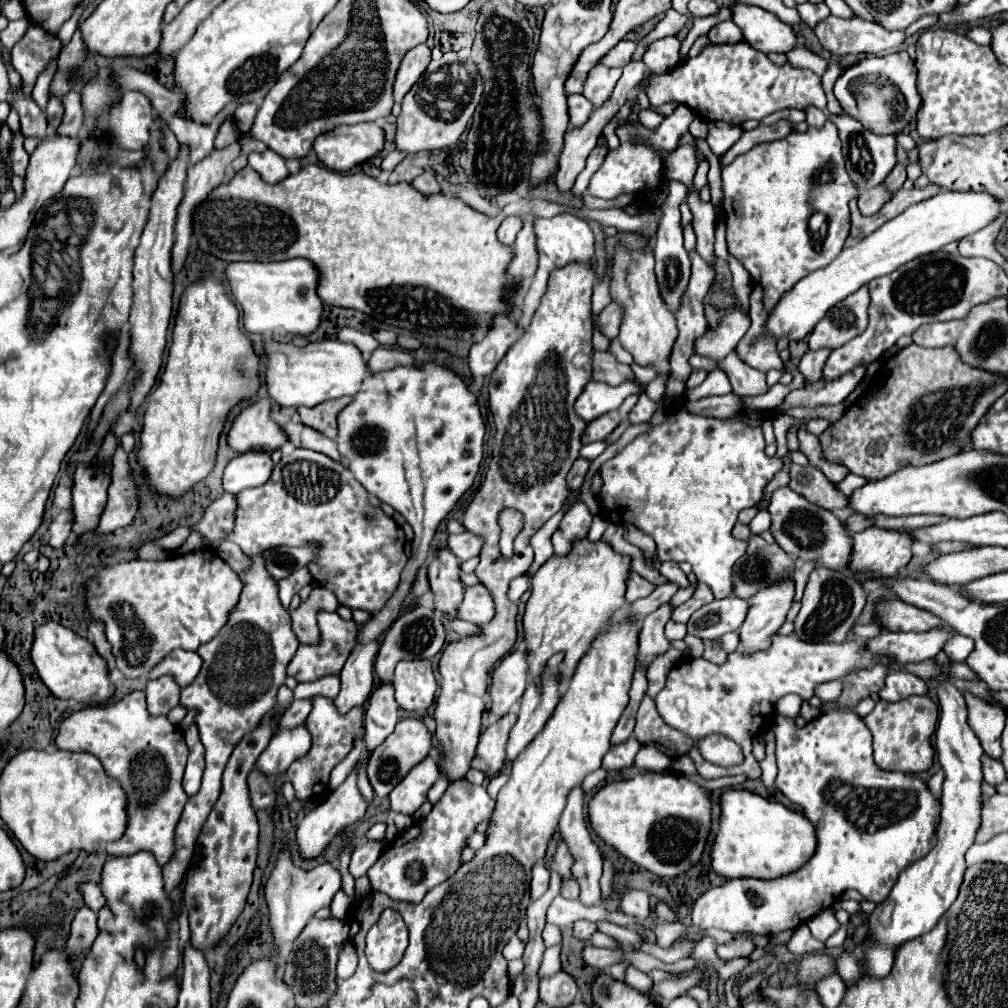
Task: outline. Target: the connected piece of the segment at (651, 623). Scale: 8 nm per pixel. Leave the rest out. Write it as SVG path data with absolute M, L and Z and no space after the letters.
M663 604L657 612L649 614L641 624L641 644L639 644L639 664L649 668L651 662L669 650L669 640L665 638L665 624L671 618L671 606Z

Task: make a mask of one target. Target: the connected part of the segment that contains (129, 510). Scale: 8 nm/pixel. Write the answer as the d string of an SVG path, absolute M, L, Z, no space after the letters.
M119 442L119 448L113 454L113 482L109 486L109 500L93 534L111 534L117 528L131 524L135 512L137 512L137 490L129 474L127 454Z

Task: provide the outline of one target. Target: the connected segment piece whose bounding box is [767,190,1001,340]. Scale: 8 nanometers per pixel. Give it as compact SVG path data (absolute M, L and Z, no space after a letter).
M943 190L929 200L917 202L897 218L883 224L879 230L865 236L855 246L843 248L843 252L829 266L795 284L795 288L787 292L787 296L783 296L783 300L779 300L779 304L769 312L767 330L775 338L789 336L789 340L801 340L815 328L815 324L831 306L859 290L863 284L871 282L873 278L891 274L895 268L917 256L931 254L949 242L957 242L969 234L979 232L981 228L989 226L999 214L1001 202L989 192Z

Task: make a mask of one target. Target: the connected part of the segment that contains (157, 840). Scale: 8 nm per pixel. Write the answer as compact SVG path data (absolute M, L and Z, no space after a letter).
M131 692L115 704L89 706L89 708L73 712L69 718L65 718L61 722L55 744L61 750L89 752L89 754L97 756L101 760L105 772L111 778L117 778L123 784L123 790L127 792L129 826L127 826L127 832L121 840L107 844L107 854L109 856L129 856L129 854L147 850L157 858L159 866L165 866L175 852L175 824L179 822L179 816L183 812L183 804L187 802L187 794L181 786L181 780L183 780L189 750L187 750L181 728L171 724L165 716L151 716L145 708L143 692Z

